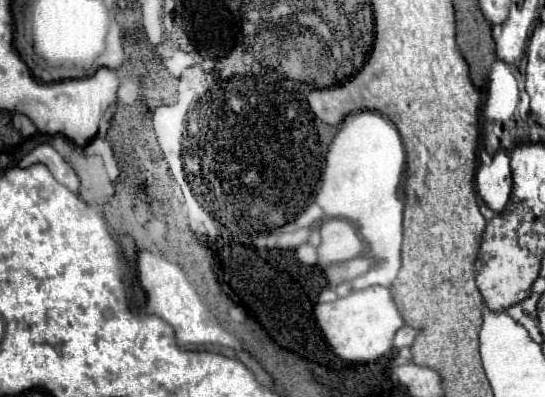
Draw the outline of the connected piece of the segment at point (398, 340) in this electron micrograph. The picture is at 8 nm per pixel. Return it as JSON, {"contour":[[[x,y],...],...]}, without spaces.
{"contour":[[[409,326],[399,328],[399,330],[397,330],[397,334],[395,334],[395,340],[393,340],[395,348],[399,350],[399,348],[403,348],[403,346],[411,346],[417,334],[419,334],[419,332],[417,332],[415,328],[409,328]]]}

